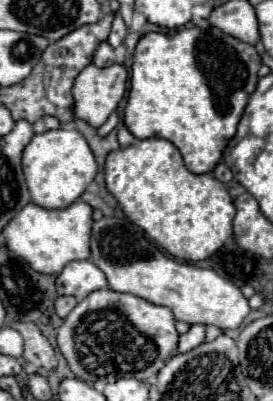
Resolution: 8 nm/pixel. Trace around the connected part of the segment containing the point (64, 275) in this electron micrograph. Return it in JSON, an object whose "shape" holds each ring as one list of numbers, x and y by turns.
{"shape":[[73,261,63,267,63,271,55,279,55,287,59,295,73,295,77,301,85,299,91,291,107,287,107,279,99,267,91,261]]}

